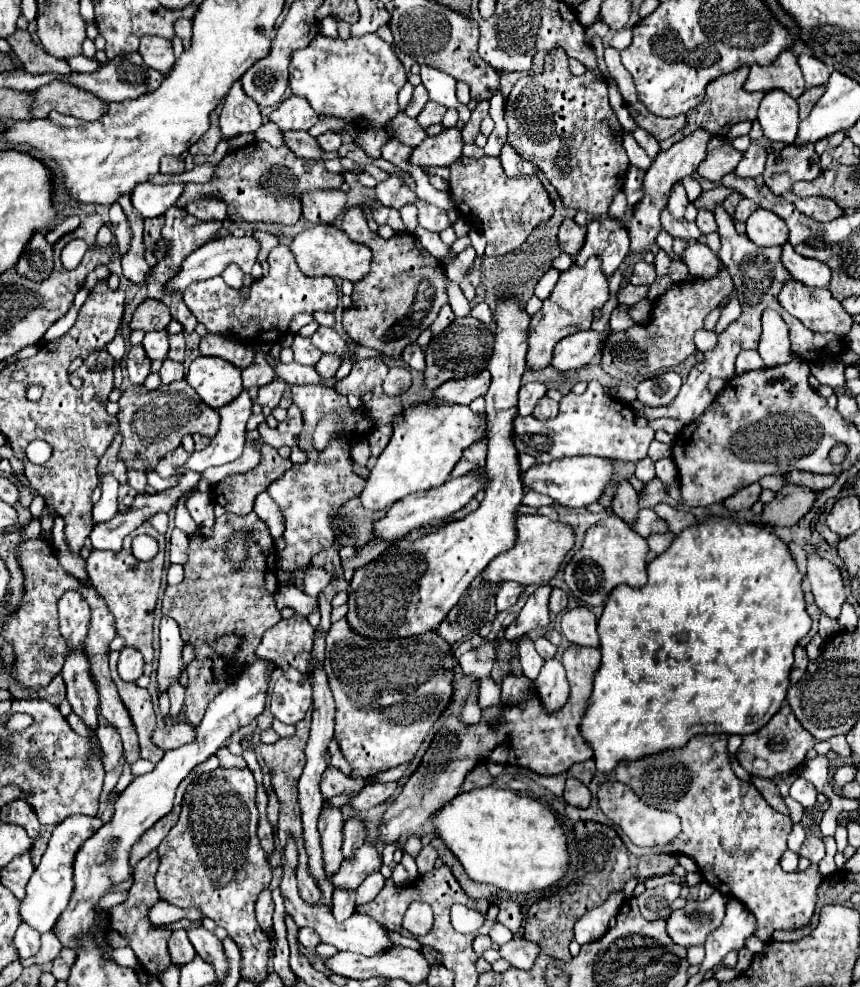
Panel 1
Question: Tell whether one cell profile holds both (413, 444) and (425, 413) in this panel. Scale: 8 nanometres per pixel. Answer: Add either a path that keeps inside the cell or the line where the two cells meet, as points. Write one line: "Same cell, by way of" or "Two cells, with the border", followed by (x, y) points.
Same cell, by way of (422, 429)

